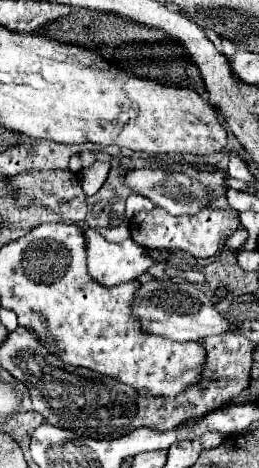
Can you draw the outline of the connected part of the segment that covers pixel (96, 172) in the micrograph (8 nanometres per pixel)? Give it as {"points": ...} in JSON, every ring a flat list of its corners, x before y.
{"points":[[97,161,97,163,93,163,91,167,85,167,85,169,81,169,81,173,79,173,79,177,81,177,81,185,83,185,83,191,89,195,89,197,93,197,101,187,103,187,103,183,105,183,105,179,107,179,107,175,109,175,109,163,105,163,105,161]]}

